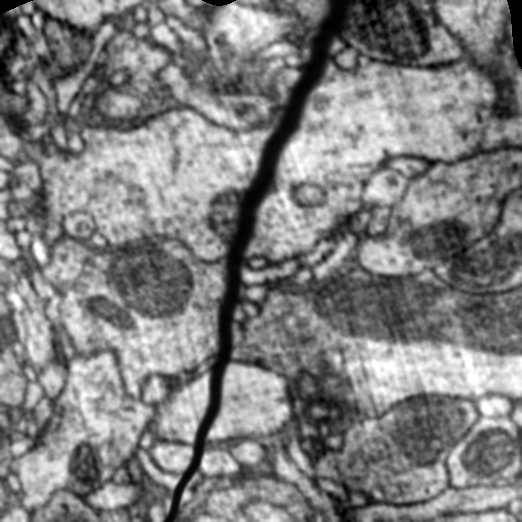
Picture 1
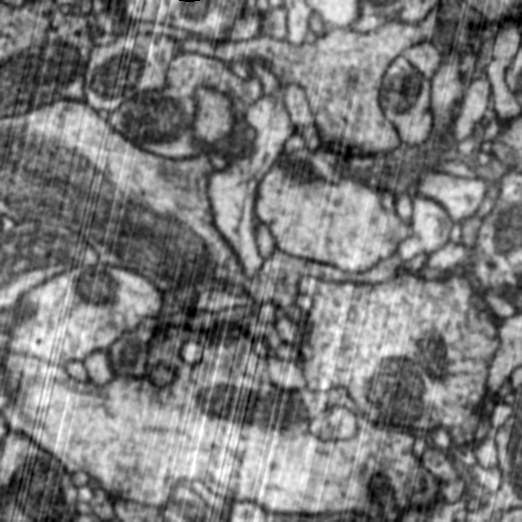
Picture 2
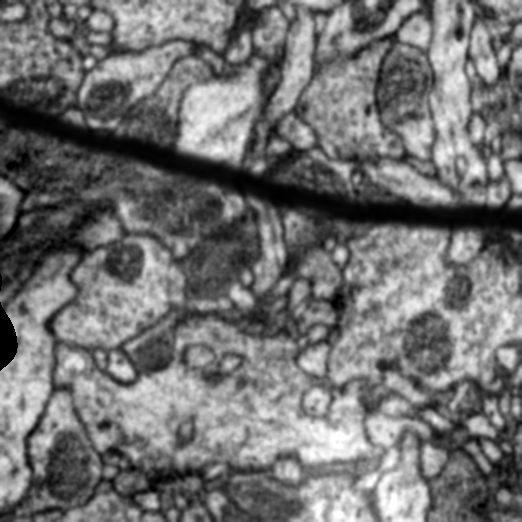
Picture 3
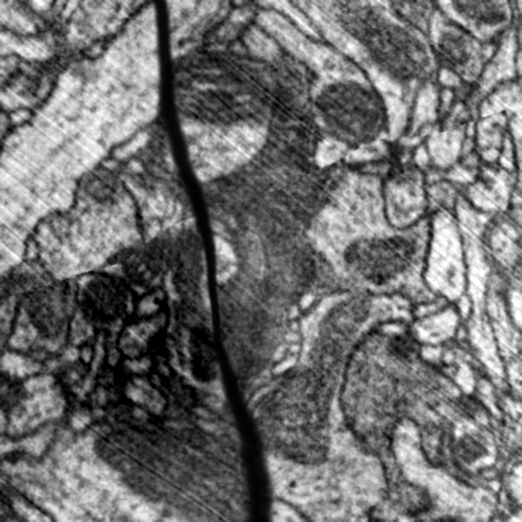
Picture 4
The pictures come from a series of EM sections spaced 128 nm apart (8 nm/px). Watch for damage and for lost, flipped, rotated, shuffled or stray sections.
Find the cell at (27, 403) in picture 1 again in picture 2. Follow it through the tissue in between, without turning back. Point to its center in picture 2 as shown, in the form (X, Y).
(513, 333)

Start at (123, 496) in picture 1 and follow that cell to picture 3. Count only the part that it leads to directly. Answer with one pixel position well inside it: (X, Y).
(426, 195)

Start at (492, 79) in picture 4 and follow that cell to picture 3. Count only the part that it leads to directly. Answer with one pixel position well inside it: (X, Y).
(498, 194)

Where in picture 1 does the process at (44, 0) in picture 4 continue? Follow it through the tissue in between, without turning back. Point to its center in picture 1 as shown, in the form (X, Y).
(491, 450)

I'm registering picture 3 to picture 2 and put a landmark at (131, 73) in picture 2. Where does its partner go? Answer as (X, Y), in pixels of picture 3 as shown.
(134, 91)

